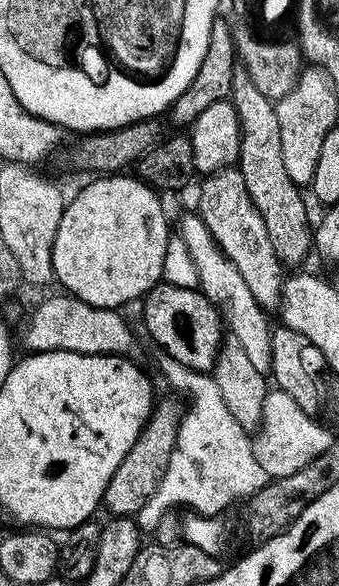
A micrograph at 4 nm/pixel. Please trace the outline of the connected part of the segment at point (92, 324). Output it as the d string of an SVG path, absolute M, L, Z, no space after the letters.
M58 292L55 298L46 298L30 314L22 342L30 352L44 350L67 350L81 354L133 355L134 334L121 318L119 311L104 306L93 306L84 300L65 292Z

